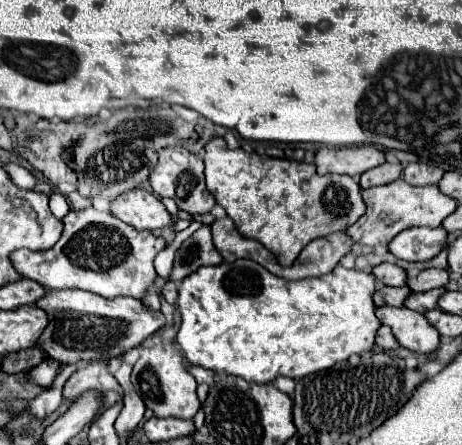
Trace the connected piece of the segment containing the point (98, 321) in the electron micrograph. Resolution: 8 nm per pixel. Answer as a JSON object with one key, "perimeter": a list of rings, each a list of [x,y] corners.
{"perimeter":[[[47,290],[37,306],[49,316],[47,330],[43,330],[37,344],[61,366],[121,356],[165,326],[165,316],[161,312],[151,312],[141,304],[141,300],[129,296],[109,300],[85,290]]]}

